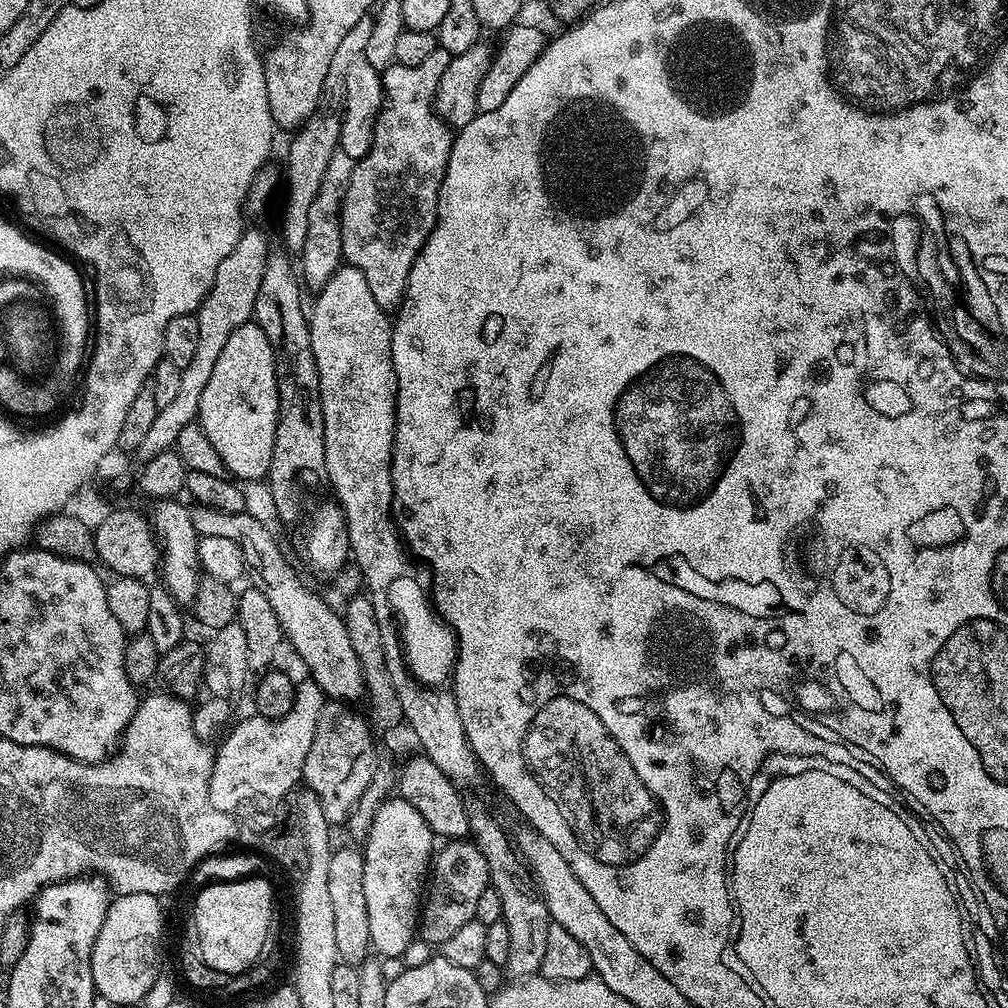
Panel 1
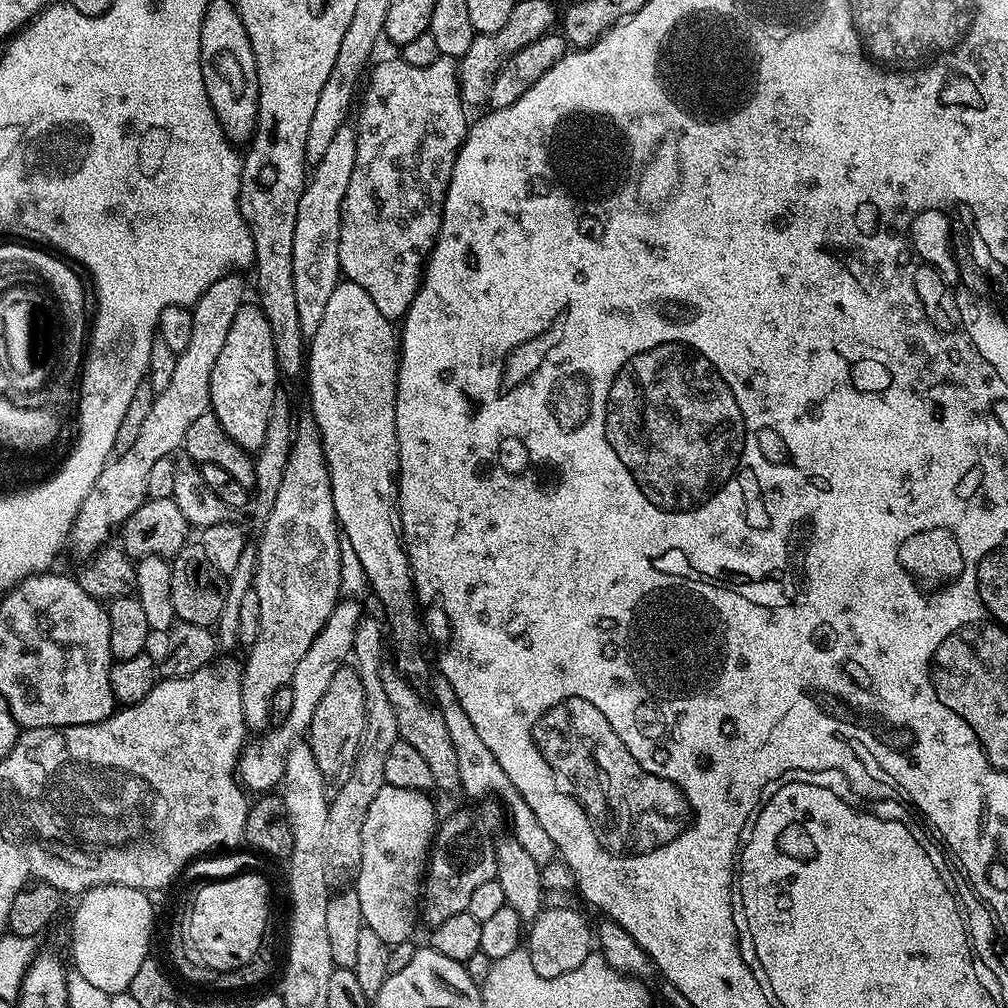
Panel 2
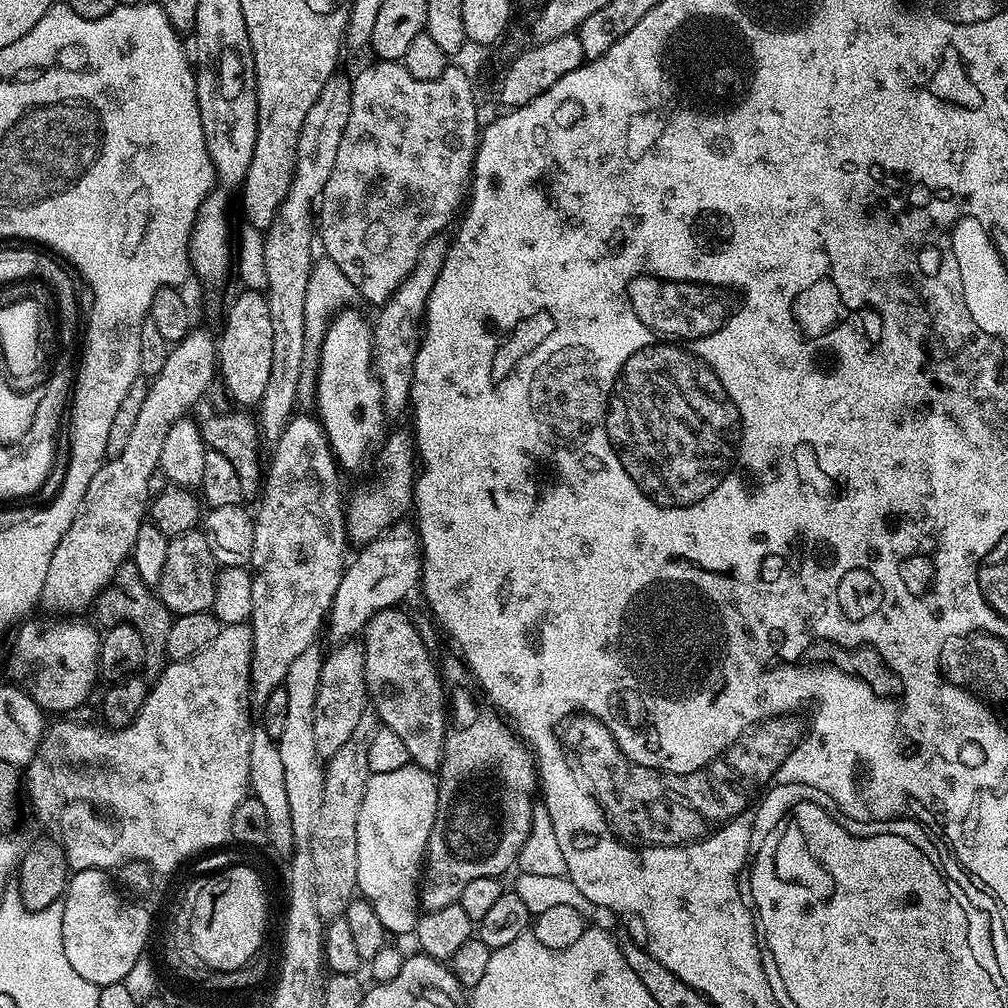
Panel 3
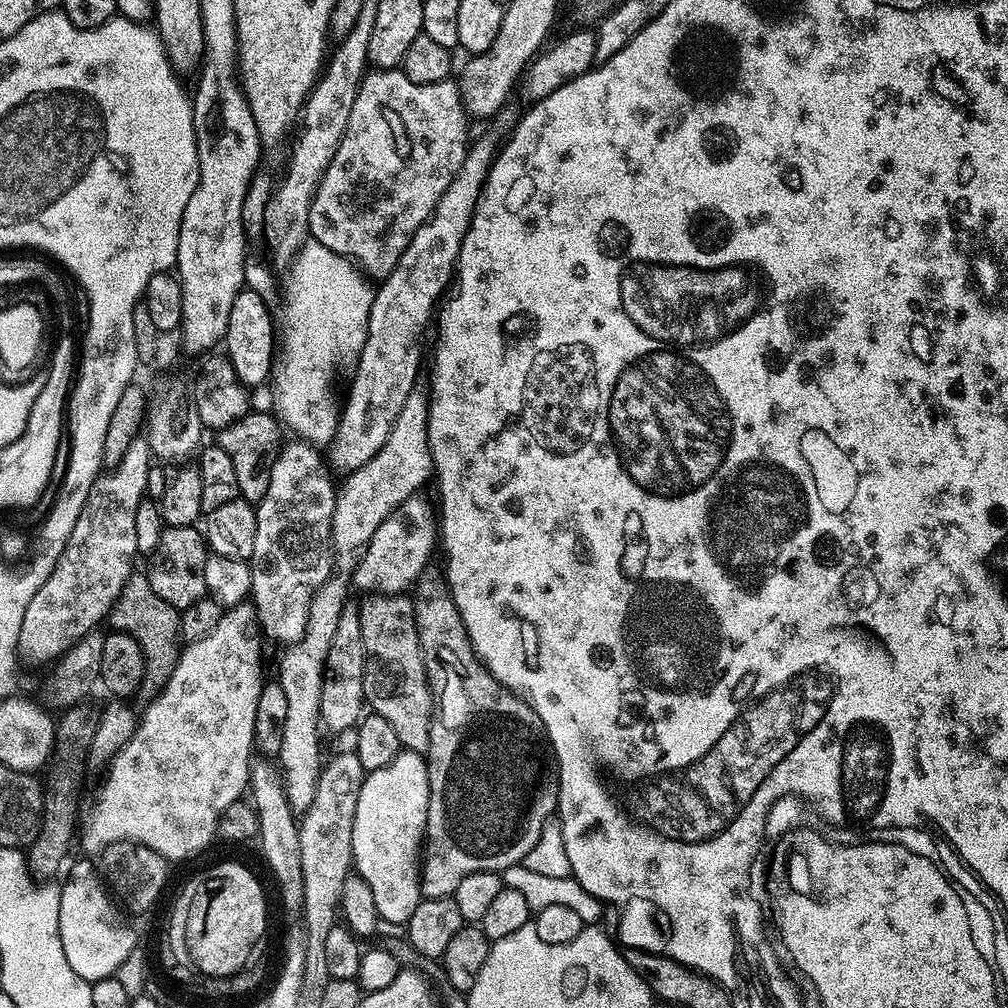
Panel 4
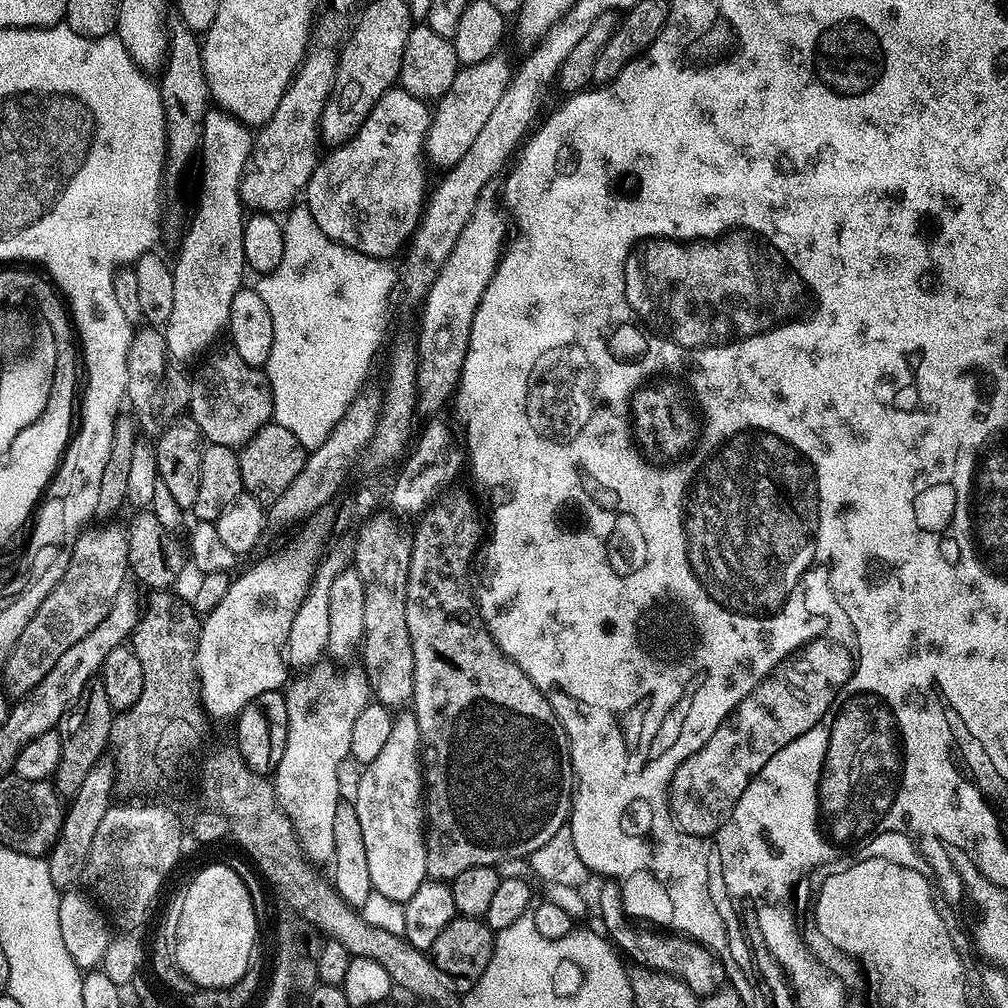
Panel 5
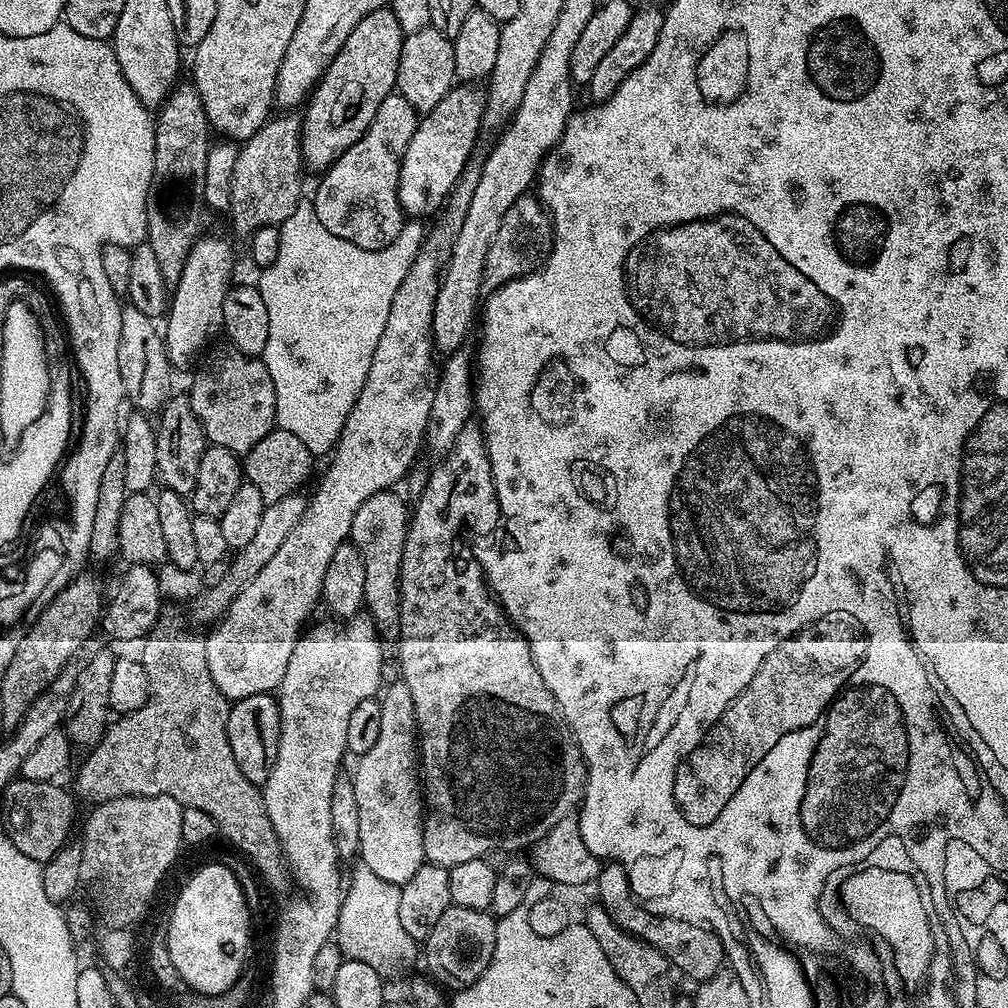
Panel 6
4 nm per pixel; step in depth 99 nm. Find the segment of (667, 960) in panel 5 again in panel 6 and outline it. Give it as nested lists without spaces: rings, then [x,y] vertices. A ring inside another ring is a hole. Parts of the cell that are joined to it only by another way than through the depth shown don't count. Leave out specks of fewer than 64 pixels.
[[[615,862],[605,863],[594,881],[594,888],[600,895],[599,907],[608,911],[610,918],[614,918],[614,922],[623,932],[637,936],[639,940],[645,940],[647,944],[657,948],[681,977],[689,976],[690,979],[696,980],[695,982],[703,982],[725,967],[724,947],[714,932],[700,924],[691,924],[685,920],[670,920],[667,916],[649,912],[632,893],[628,871],[622,865]]]

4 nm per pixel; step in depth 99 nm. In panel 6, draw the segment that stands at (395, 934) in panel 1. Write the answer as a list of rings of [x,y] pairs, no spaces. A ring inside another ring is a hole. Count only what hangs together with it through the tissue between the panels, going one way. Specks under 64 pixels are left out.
[[[395,682],[383,689],[379,697],[382,706],[382,723],[378,726],[378,742],[366,754],[359,757],[356,763],[356,776],[351,777],[354,794],[358,798],[358,853],[362,864],[368,867],[386,882],[399,886],[410,882],[414,874],[426,863],[424,859],[424,814],[422,799],[422,780],[418,775],[418,733],[414,698],[410,698],[410,686]]]

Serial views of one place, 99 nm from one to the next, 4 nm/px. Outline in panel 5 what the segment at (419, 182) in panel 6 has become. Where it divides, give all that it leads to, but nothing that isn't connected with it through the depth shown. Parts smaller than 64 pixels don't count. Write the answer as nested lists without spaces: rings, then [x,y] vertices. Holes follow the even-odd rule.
[[[503,54],[486,58],[477,64],[465,64],[454,78],[450,90],[435,101],[432,125],[429,128],[428,156],[438,164],[451,166],[470,150],[475,136],[490,119],[492,111],[498,107],[498,101],[506,86],[512,81],[513,61],[508,61]]]

